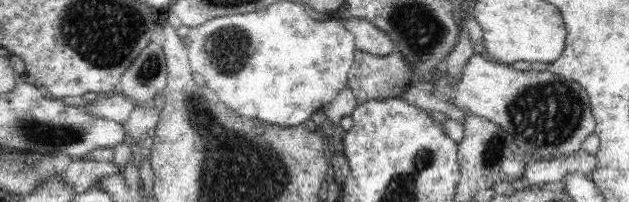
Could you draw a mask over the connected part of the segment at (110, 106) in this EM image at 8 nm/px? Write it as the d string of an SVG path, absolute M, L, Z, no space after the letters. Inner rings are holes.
M117 93L117 95L108 97L108 99L102 98L88 101L80 97L80 99L71 100L70 102L78 107L86 108L86 111L90 112L91 115L123 124L133 110L132 102L124 99L120 93Z

